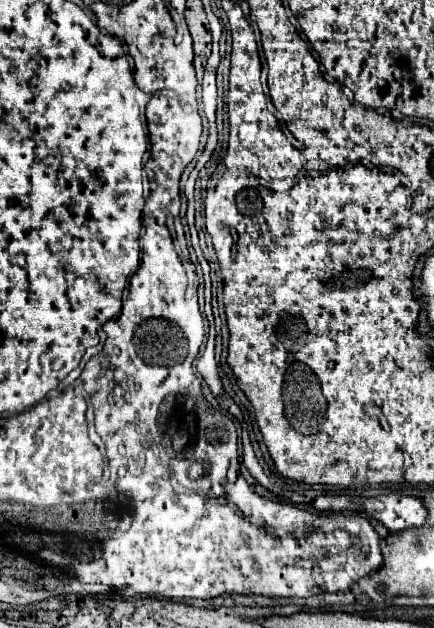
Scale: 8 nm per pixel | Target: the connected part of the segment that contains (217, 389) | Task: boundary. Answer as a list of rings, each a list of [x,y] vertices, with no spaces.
[[[211,329],[211,335],[209,335],[209,341],[205,345],[205,351],[203,355],[199,357],[197,361],[197,371],[201,373],[201,377],[207,381],[207,385],[211,387],[213,395],[219,397],[223,393],[223,383],[219,379],[219,373],[217,373],[217,363],[215,363],[215,357],[213,357],[213,345],[215,345],[215,335],[213,335],[213,329]]]

